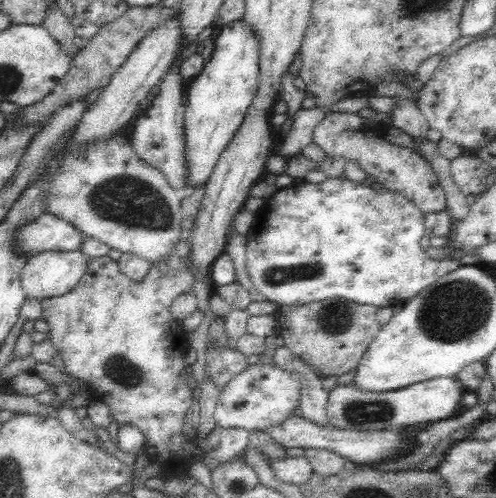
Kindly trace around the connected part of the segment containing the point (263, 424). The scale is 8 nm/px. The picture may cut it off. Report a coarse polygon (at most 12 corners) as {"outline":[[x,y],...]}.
{"outline":[[251,364],[221,390],[214,419],[250,432],[280,426],[302,379]]}

